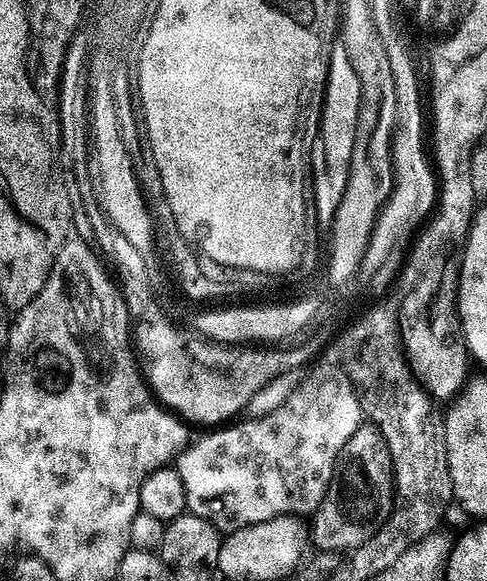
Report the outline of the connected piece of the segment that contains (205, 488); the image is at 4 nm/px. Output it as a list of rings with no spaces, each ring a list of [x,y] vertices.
[[[333,373],[314,375],[302,391],[297,394],[292,392],[278,410],[263,417],[247,418],[246,421],[234,421],[207,430],[207,435],[199,439],[197,436],[179,453],[176,460],[178,476],[180,481],[184,481],[187,512],[204,517],[220,533],[239,531],[278,515],[306,517],[317,511],[332,481],[340,449],[344,449],[348,437],[352,437],[352,433],[363,426],[346,379]]]

